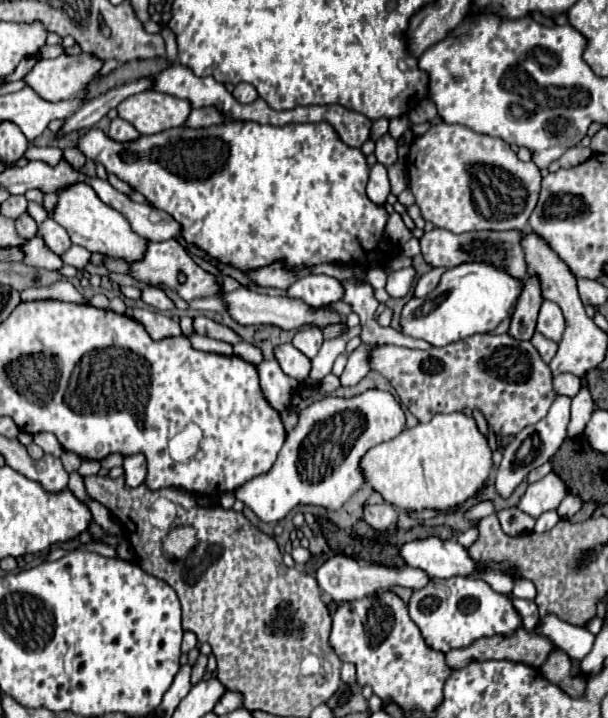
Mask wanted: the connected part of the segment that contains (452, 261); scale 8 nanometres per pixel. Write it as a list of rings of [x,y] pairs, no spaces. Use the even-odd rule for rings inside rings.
[[[433,229],[425,231],[419,239],[421,255],[427,265],[431,267],[455,267],[463,265],[467,261],[483,261],[489,265],[495,265],[497,269],[503,269],[507,275],[515,279],[525,279],[527,275],[527,263],[523,261],[523,231],[471,231],[471,233],[451,233],[447,229]]]

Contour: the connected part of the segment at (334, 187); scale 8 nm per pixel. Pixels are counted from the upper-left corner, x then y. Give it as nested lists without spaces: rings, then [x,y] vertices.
[[[229,121],[229,123],[213,125],[213,127],[207,127],[207,129],[175,127],[175,129],[161,131],[157,135],[143,135],[137,141],[131,141],[131,143],[115,143],[101,129],[93,127],[77,141],[75,147],[81,149],[81,153],[87,159],[91,159],[95,163],[101,163],[109,173],[117,175],[121,181],[129,183],[133,189],[143,193],[151,201],[151,205],[155,205],[157,209],[163,209],[169,215],[173,215],[183,225],[183,239],[187,243],[195,243],[197,247],[201,247],[209,255],[213,255],[219,261],[223,261],[227,265],[233,265],[241,271],[253,269],[253,267],[263,267],[263,265],[269,265],[277,259],[283,259],[291,269],[297,269],[301,265],[317,265],[317,263],[345,263],[345,265],[351,265],[353,261],[359,263],[359,265],[367,265],[367,263],[373,263],[373,261],[385,265],[395,255],[395,247],[391,247],[383,239],[387,213],[385,213],[383,207],[373,205],[367,199],[367,193],[365,193],[365,185],[367,185],[367,179],[369,179],[369,167],[367,167],[365,155],[361,153],[361,149],[347,147],[337,137],[335,129],[329,123],[305,123],[305,125],[275,127],[275,125],[259,125],[259,123],[251,123],[251,121]]]

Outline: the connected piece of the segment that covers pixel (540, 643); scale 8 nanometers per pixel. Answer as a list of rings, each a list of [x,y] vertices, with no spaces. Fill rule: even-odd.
[[[521,625],[511,637],[481,637],[475,645],[467,645],[467,649],[451,649],[451,653],[447,653],[447,665],[461,669],[471,661],[509,659],[539,669],[553,649],[553,643],[545,635],[535,629],[527,631]]]

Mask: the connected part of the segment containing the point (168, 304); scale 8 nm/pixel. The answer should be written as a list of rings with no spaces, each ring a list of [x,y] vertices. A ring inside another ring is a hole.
[[[145,287],[143,289],[143,297],[141,297],[145,303],[153,305],[155,309],[159,311],[171,311],[175,309],[175,303],[167,297],[167,293],[163,289],[155,289],[155,287]]]

